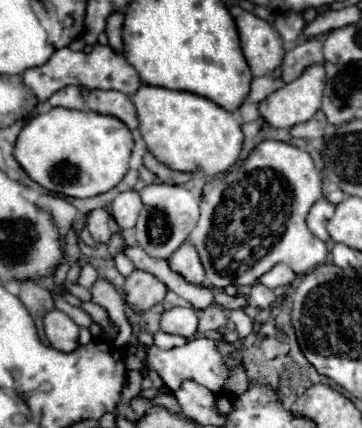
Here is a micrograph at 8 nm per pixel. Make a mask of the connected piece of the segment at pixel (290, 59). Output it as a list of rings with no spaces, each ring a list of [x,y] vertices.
[[[306,38],[300,40],[300,44],[286,52],[284,62],[282,62],[282,80],[284,82],[292,82],[296,80],[308,66],[314,64],[324,64],[324,56],[322,56],[322,42],[316,38]]]

